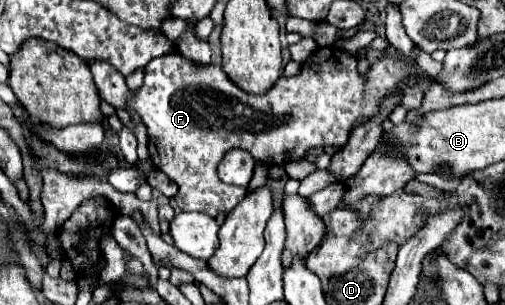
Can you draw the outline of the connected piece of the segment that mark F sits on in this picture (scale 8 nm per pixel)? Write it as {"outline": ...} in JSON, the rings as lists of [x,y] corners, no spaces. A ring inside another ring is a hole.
{"outline":[[[335,46],[317,48],[305,60],[301,74],[291,78],[281,76],[265,94],[243,92],[237,84],[229,80],[229,76],[219,66],[211,64],[211,68],[195,68],[195,64],[191,64],[179,54],[167,54],[167,56],[151,60],[151,64],[147,64],[147,70],[145,70],[145,82],[135,92],[127,88],[123,74],[117,72],[109,62],[93,60],[89,62],[89,68],[95,76],[95,84],[97,84],[101,100],[111,104],[115,110],[129,108],[141,116],[149,136],[149,156],[153,166],[163,170],[179,186],[179,192],[175,196],[177,206],[183,212],[205,212],[209,216],[217,216],[219,212],[231,212],[247,193],[245,188],[227,185],[218,177],[217,167],[227,150],[245,148],[253,152],[255,160],[261,160],[265,164],[285,164],[285,162],[303,158],[305,152],[315,146],[343,148],[355,124],[360,118],[375,116],[381,100],[391,90],[401,92],[401,104],[407,110],[417,108],[423,100],[423,92],[427,90],[427,86],[409,86],[401,82],[401,78],[405,78],[407,74],[415,74],[413,66],[409,66],[407,60],[397,60],[397,58],[389,60],[389,56],[381,58],[373,64],[373,68],[369,70],[369,76],[363,78],[357,72],[355,56]]]}

